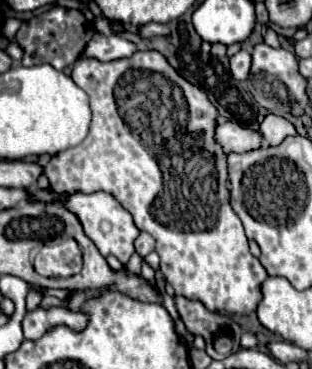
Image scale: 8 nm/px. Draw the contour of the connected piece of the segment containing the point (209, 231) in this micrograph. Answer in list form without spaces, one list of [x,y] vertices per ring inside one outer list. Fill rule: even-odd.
[[[137,51],[131,59],[117,59],[109,63],[83,57],[73,65],[71,77],[89,95],[93,121],[83,143],[57,153],[45,167],[51,189],[55,189],[55,193],[69,195],[95,191],[111,193],[133,215],[135,225],[155,237],[157,253],[161,257],[161,273],[177,295],[199,301],[209,311],[223,315],[243,317],[253,313],[259,305],[259,299],[263,297],[261,285],[263,279],[267,279],[267,271],[261,261],[249,253],[243,223],[231,209],[229,189],[225,187],[229,181],[227,157],[213,139],[217,109],[211,105],[207,93],[185,81],[157,51]],[[171,83],[183,93],[183,103],[175,99],[175,89],[171,89]],[[205,147],[215,147],[215,153],[211,155]],[[167,151],[189,153],[183,153],[179,163],[177,159],[171,159],[173,155]],[[165,177],[185,177],[185,183]]]

